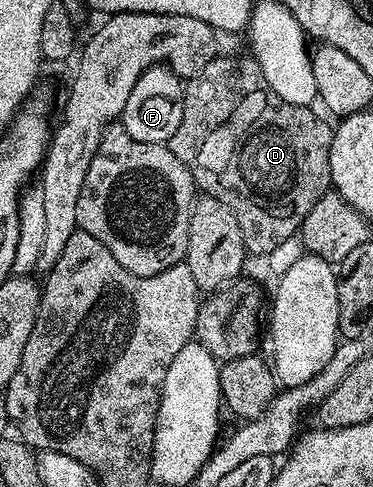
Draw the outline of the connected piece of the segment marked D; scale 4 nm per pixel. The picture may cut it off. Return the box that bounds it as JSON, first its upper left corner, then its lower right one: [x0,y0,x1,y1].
[167,56,334,256]

